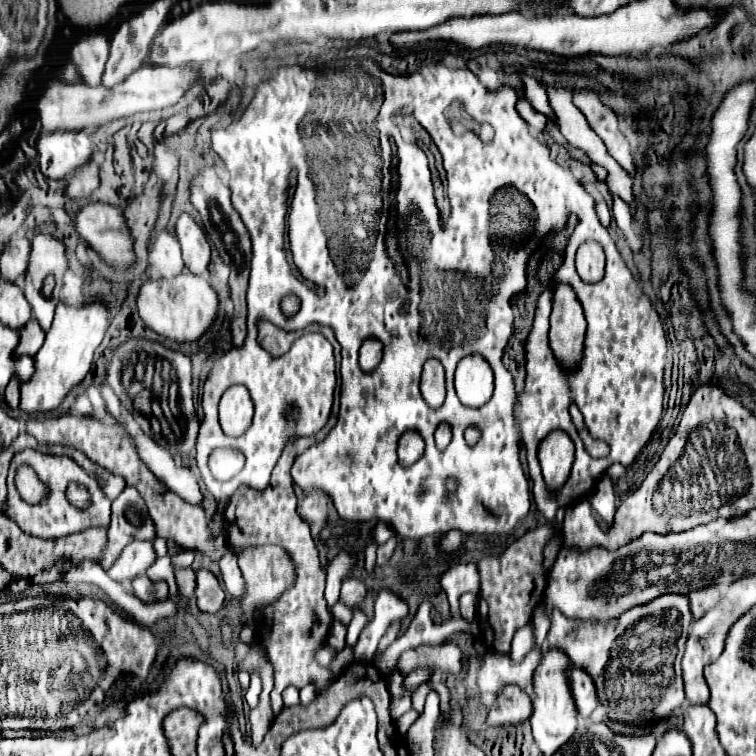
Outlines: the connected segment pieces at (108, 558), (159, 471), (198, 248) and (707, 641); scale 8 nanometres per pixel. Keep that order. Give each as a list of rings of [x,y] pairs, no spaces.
[[[126,487],[112,503],[112,517],[108,525],[108,545],[102,557],[102,567],[108,571],[120,557],[122,549],[134,539],[154,539],[154,527],[138,527],[138,519],[144,519],[146,505],[134,487]]]
[[[132,429],[132,443],[134,443],[140,459],[146,463],[146,467],[150,471],[154,471],[154,475],[158,475],[158,479],[170,491],[182,495],[182,499],[186,499],[188,503],[202,501],[198,479],[188,467],[178,467],[176,461],[172,459],[172,455],[168,451],[162,451],[162,447],[154,445],[150,441],[150,437],[146,433],[142,433],[142,429]]]
[[[180,215],[176,223],[176,233],[178,241],[182,245],[182,255],[186,261],[186,267],[194,275],[204,275],[208,273],[210,265],[210,245],[208,239],[202,231],[202,227],[190,217],[190,215]]]
[[[716,605],[714,609],[710,609],[700,621],[694,621],[694,627],[688,635],[688,641],[686,641],[686,653],[684,653],[684,659],[682,659],[682,671],[684,671],[684,693],[686,693],[686,703],[688,705],[706,705],[708,699],[710,699],[710,691],[708,691],[708,685],[704,681],[704,665],[710,665],[718,659],[718,655],[722,653],[724,649],[724,639],[726,639],[726,633],[730,629],[730,625],[740,617],[740,609],[736,609],[736,605]]]

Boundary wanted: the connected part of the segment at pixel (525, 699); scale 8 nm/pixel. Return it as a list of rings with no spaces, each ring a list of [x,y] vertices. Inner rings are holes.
[[[510,685],[494,701],[488,725],[520,725],[526,723],[532,715],[532,699],[522,689]]]

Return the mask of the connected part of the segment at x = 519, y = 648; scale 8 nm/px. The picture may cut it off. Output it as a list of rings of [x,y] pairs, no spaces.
[[[526,623],[524,627],[520,627],[514,635],[514,641],[512,641],[512,649],[510,649],[510,657],[514,661],[522,661],[524,655],[528,651],[534,649],[534,627],[532,623]]]

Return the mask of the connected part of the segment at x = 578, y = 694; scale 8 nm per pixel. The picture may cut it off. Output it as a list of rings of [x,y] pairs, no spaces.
[[[574,667],[570,671],[568,681],[570,681],[570,691],[572,691],[572,697],[574,697],[578,715],[582,715],[582,717],[590,715],[598,707],[598,697],[596,697],[596,691],[594,691],[594,681],[580,667]]]

